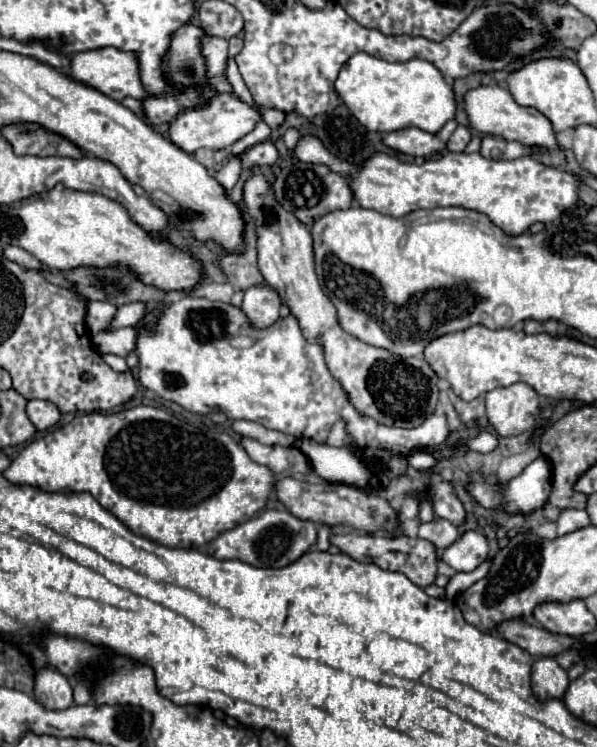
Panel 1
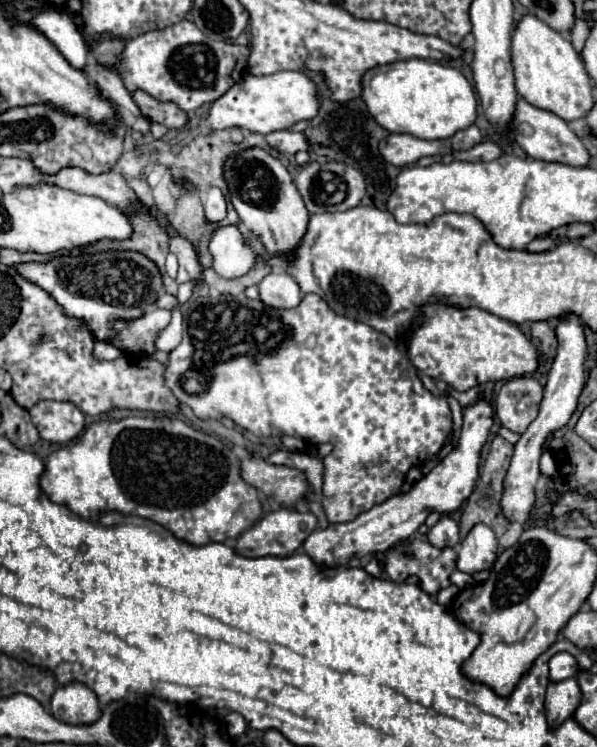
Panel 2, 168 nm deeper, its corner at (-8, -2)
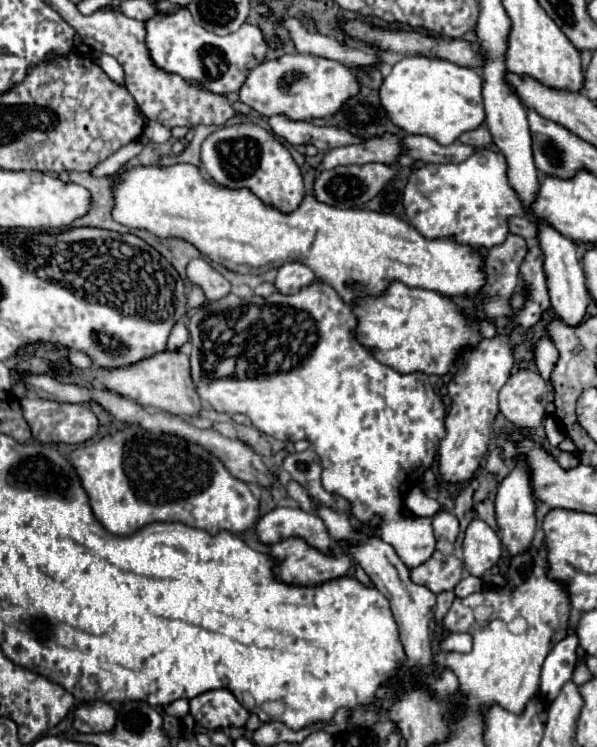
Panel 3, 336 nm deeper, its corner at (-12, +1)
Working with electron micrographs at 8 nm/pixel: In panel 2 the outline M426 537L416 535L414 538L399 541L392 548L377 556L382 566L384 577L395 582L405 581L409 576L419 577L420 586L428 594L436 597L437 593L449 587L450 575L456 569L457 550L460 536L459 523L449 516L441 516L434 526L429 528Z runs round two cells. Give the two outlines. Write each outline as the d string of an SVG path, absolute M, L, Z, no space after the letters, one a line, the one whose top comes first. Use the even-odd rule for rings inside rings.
M441 516L435 525L429 529L426 538L429 544L434 545L434 547L458 547L459 542L462 540L459 523L449 516Z
M416 535L414 538L399 541L392 548L382 552L376 557L382 566L384 577L395 582L405 581L409 576L419 577L420 586L428 594L436 597L437 593L449 587L450 575L456 569L457 550L453 548L437 548L429 544L426 537Z

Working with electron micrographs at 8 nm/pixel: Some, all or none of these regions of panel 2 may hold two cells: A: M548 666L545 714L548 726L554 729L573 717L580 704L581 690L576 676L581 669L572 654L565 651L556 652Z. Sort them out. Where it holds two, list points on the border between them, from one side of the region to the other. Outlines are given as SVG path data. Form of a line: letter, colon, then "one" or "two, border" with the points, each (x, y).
A: two, border (575, 677), (561, 680), (548, 681)

